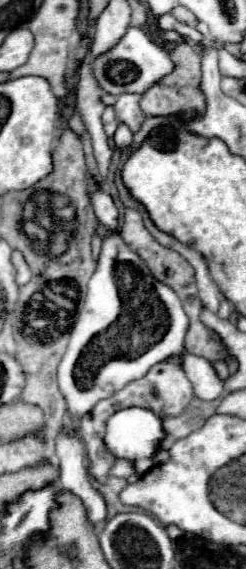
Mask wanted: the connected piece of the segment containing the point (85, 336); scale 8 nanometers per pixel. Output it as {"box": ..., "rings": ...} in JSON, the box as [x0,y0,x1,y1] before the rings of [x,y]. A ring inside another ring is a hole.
{"box":[58,185,194,421],"rings":[[[92,185],[90,187],[90,199],[92,199],[94,213],[96,213],[98,221],[110,231],[110,235],[106,235],[102,239],[98,265],[96,265],[94,275],[88,281],[88,295],[84,301],[84,307],[78,313],[80,317],[76,319],[76,325],[72,329],[68,351],[64,353],[60,367],[58,367],[60,391],[68,403],[68,411],[70,411],[74,421],[80,421],[82,415],[90,413],[92,407],[100,399],[106,399],[112,393],[126,387],[128,383],[144,377],[152,365],[168,359],[170,355],[180,355],[188,369],[194,367],[192,365],[194,361],[190,361],[194,357],[186,355],[186,349],[182,343],[186,327],[188,327],[188,315],[182,309],[178,295],[168,285],[156,281],[152,277],[148,265],[144,265],[144,259],[138,253],[132,253],[132,249],[128,249],[128,245],[124,245],[124,239],[118,233],[118,227],[120,227],[118,209],[116,209],[112,197],[106,195],[104,191],[100,191],[98,185]]]}

